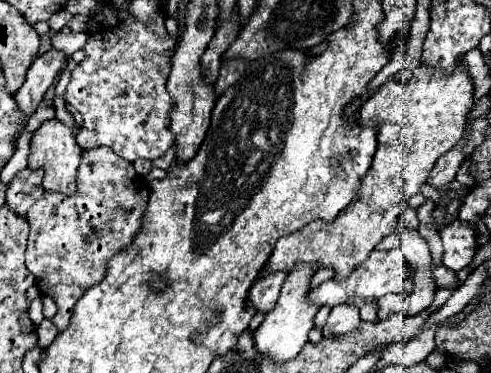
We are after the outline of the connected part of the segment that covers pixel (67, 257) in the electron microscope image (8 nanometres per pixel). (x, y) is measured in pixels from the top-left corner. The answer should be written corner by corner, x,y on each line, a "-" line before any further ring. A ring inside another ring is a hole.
92,148
84,150
82,154
74,196
44,192
42,198
28,210
30,238
26,250
26,268
36,276
36,284
42,290
42,294
48,294
56,302
58,312
52,318
52,322
60,332
64,332
64,328
68,326
72,310
80,296
84,296
84,292
90,286
96,286
106,276
108,260
116,252
128,248
132,240
136,240
144,224
144,212
149,196
149,187
142,182
128,160
116,156
116,152
110,152
110,148

